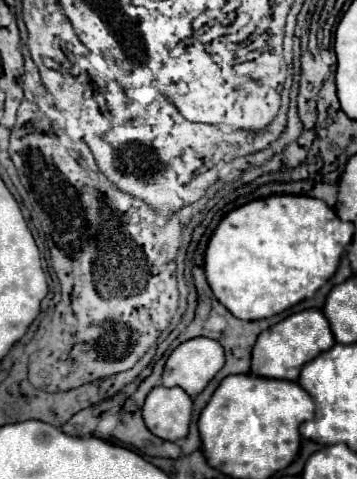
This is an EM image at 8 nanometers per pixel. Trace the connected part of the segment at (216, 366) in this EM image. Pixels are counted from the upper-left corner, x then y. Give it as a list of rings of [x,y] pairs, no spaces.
[[[192,338],[182,342],[168,358],[162,384],[180,386],[192,398],[198,396],[216,372],[224,366],[224,348],[212,338]]]

